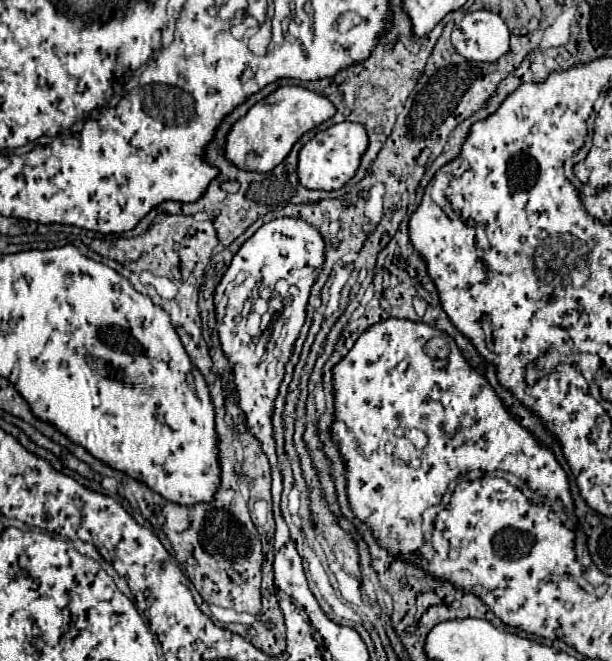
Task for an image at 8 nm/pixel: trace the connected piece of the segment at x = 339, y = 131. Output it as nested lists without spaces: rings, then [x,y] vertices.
[[[357,122],[333,124],[331,128],[317,132],[299,152],[299,168],[297,168],[299,182],[311,190],[343,188],[357,174],[357,168],[365,154],[367,144],[369,144],[369,136],[365,132],[365,126]]]

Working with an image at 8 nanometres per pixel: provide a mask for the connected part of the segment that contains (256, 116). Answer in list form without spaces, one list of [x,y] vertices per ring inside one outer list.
[[[281,86],[265,100],[257,102],[229,132],[227,136],[227,158],[241,170],[269,172],[291,152],[293,144],[309,130],[317,128],[321,122],[333,118],[337,112],[335,104],[307,88],[301,86]]]

